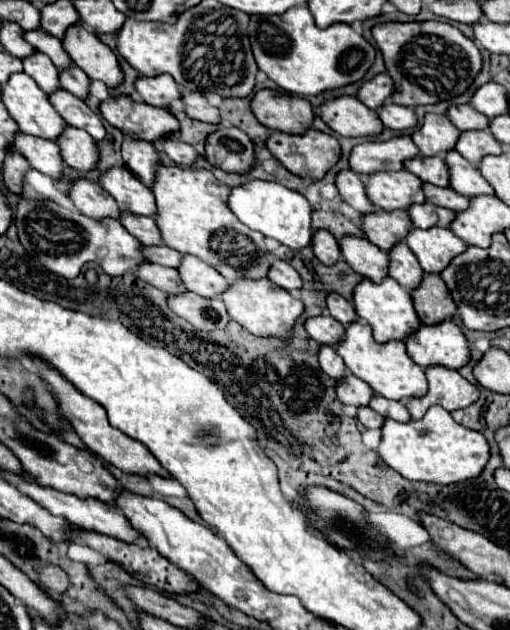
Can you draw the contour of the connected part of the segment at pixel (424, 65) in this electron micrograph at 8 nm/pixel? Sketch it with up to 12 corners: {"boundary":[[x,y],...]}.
{"boundary":[[446,22],[372,28],[400,106],[464,94],[482,70]]}

